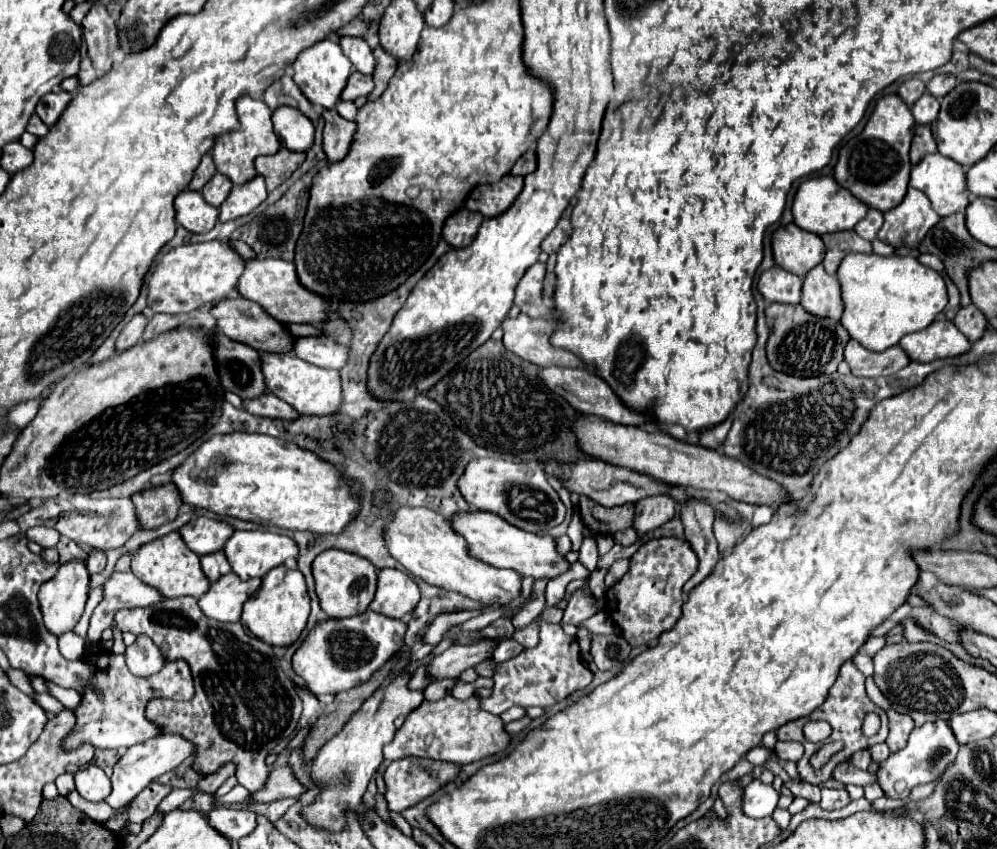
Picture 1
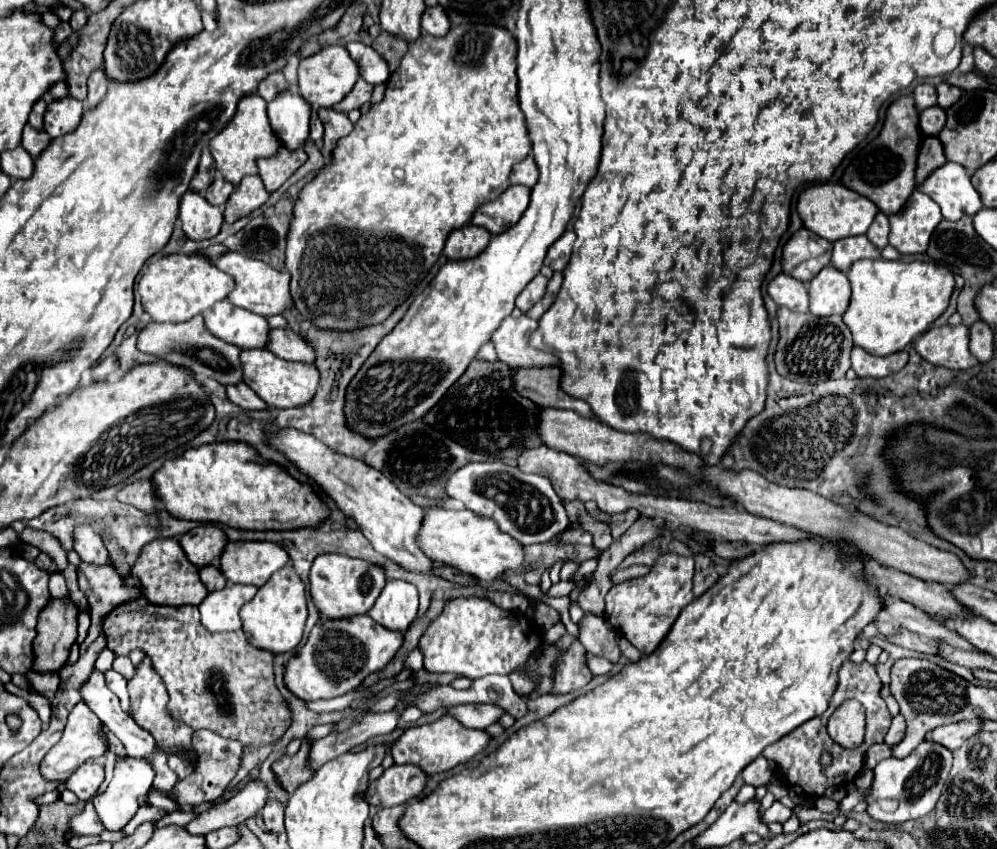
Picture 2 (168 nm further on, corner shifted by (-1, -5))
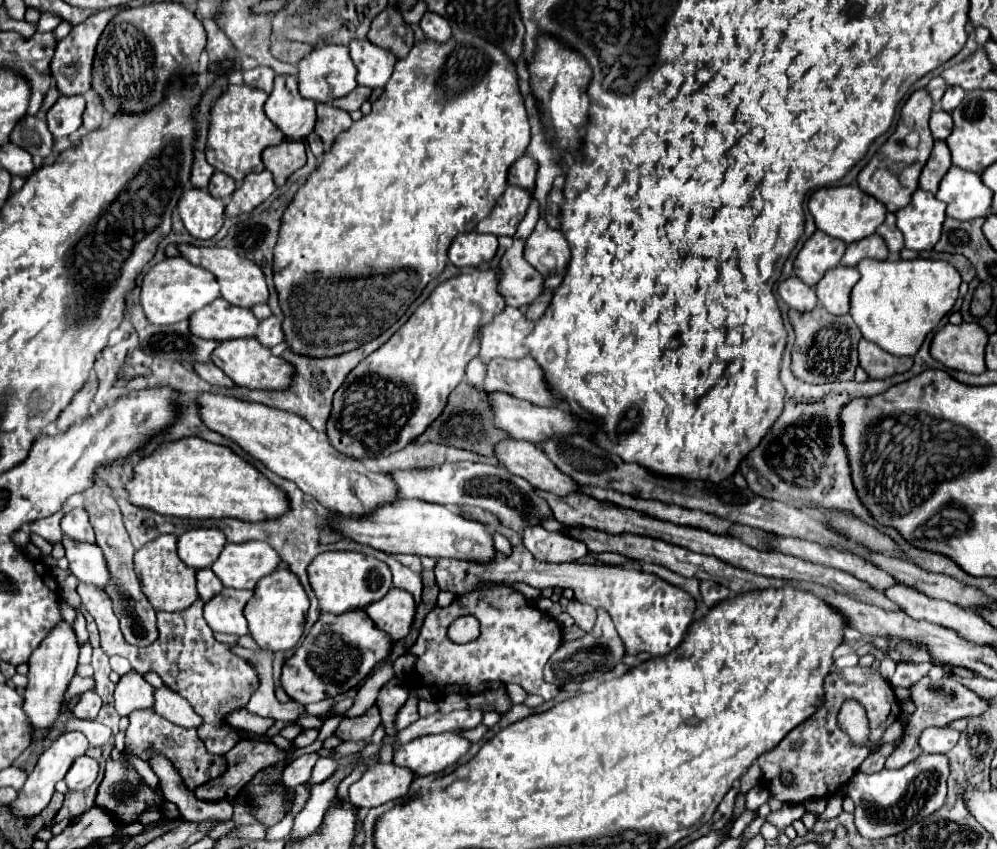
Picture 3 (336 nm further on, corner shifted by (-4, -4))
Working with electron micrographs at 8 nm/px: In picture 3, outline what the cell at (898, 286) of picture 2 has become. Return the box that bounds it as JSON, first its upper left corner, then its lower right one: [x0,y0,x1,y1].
[850,258,962,356]

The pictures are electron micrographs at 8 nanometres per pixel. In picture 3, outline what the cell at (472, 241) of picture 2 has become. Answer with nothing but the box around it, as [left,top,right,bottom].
[448,232,498,268]

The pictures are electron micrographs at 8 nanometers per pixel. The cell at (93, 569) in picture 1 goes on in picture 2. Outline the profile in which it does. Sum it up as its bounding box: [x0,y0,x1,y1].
[75,525,109,565]

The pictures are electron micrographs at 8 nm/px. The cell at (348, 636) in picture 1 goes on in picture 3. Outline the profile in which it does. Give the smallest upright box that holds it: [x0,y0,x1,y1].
[282,610,392,702]

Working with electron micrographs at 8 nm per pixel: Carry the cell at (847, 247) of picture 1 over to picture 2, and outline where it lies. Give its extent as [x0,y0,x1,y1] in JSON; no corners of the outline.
[831,235,881,273]

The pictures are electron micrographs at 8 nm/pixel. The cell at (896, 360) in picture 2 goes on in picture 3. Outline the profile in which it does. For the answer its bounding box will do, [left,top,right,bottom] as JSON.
[858,340,912,380]

